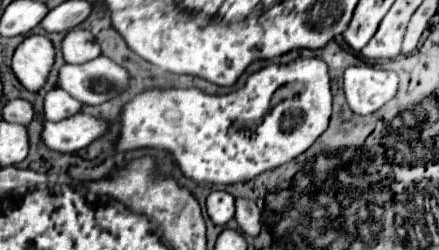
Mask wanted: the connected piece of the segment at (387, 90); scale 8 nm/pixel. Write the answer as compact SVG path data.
M356 65L344 71L344 95L350 109L358 115L370 115L396 95L398 75L372 65Z

